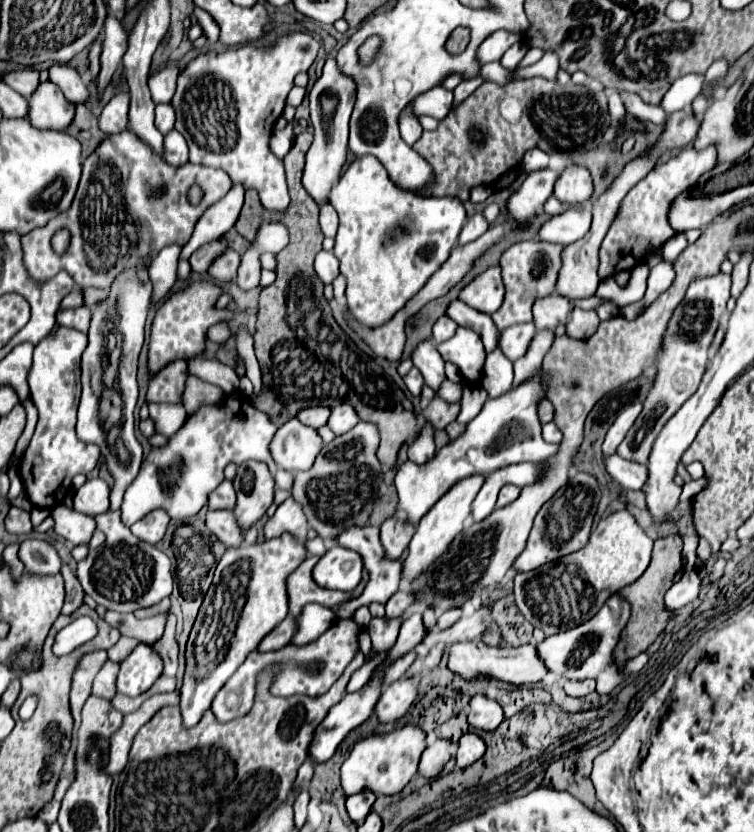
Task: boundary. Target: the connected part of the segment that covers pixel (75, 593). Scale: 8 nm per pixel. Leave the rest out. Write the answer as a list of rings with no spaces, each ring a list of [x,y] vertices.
[[[62,563],[60,573],[64,577],[64,587],[66,587],[66,603],[64,603],[62,613],[72,613],[74,609],[78,609],[82,605],[84,589],[82,589],[80,581],[76,579],[76,575],[70,571],[70,567],[66,563]]]

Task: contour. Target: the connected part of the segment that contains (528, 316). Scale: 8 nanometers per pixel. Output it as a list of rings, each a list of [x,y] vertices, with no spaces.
[[[522,241],[502,253],[500,267],[502,267],[502,277],[504,277],[504,285],[506,285],[506,297],[504,297],[502,307],[496,313],[492,313],[492,321],[498,331],[518,325],[518,323],[532,321],[532,303],[554,291],[554,285],[558,279],[558,269],[560,269],[562,249],[564,249],[562,245],[554,245],[554,243]]]

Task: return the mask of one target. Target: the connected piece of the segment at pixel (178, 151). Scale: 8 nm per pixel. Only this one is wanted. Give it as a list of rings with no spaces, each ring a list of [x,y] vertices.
[[[172,129],[164,137],[164,161],[174,165],[174,167],[180,167],[180,165],[184,165],[188,161],[186,139],[176,129]]]

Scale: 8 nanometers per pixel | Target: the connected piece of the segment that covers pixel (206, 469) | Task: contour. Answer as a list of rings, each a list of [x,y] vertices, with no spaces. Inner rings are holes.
[[[240,391],[224,393],[224,399],[216,405],[202,403],[196,413],[188,415],[188,421],[168,437],[166,445],[152,447],[144,459],[138,477],[128,487],[122,501],[124,525],[134,525],[154,509],[164,509],[170,519],[194,517],[206,505],[208,493],[224,481],[222,471],[228,463],[262,461],[268,465],[270,473],[276,473],[276,463],[268,449],[276,429],[270,417],[254,409],[250,397]]]

